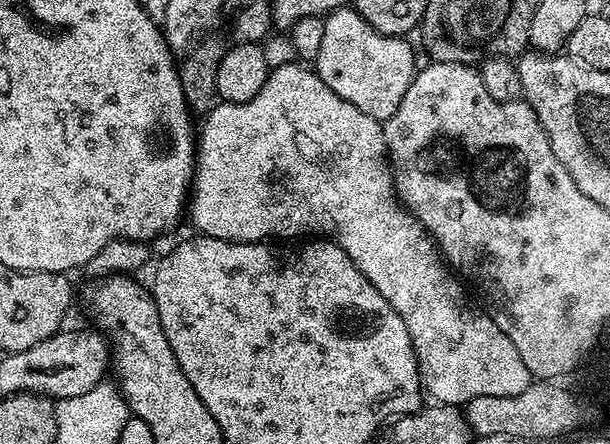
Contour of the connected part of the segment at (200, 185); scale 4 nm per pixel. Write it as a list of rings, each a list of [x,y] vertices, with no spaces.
[[[293,62],[274,65],[269,79],[251,100],[222,101],[204,115],[205,123],[199,126],[195,181],[187,206],[188,217],[193,217],[197,229],[194,231],[228,242],[297,240],[302,236],[324,236],[336,242],[407,324],[417,353],[421,385],[434,403],[461,406],[479,396],[519,396],[534,381],[533,373],[488,313],[480,314],[469,303],[428,230],[398,198],[382,123],[327,88],[316,69],[308,70],[308,65]]]

